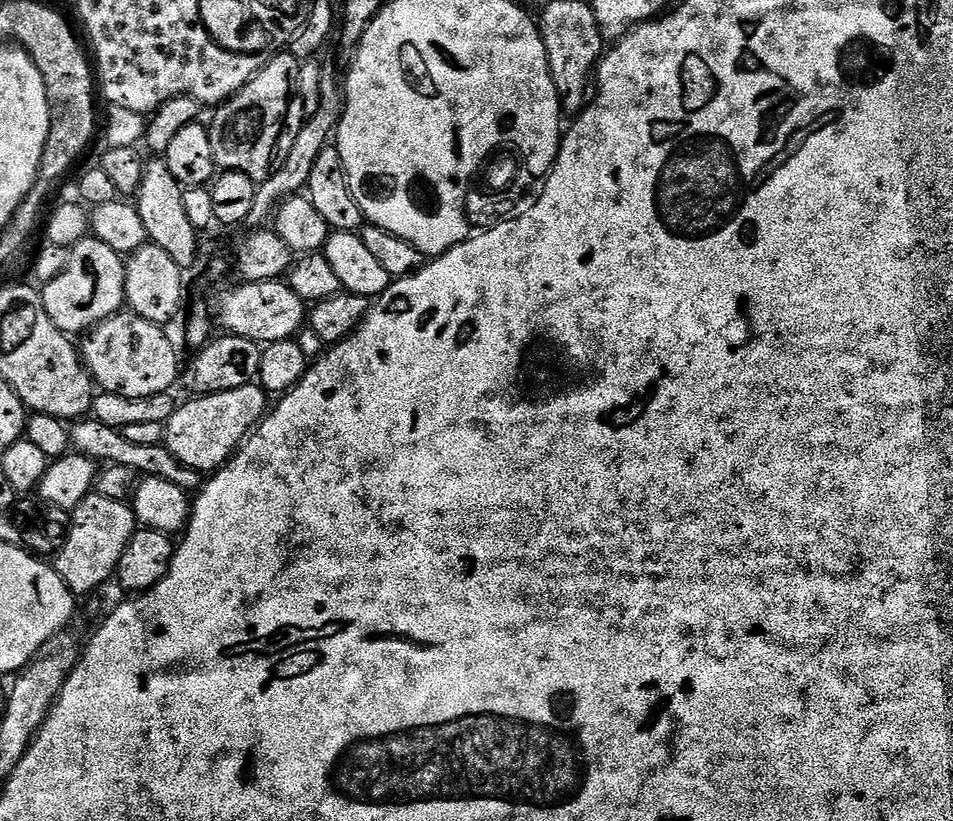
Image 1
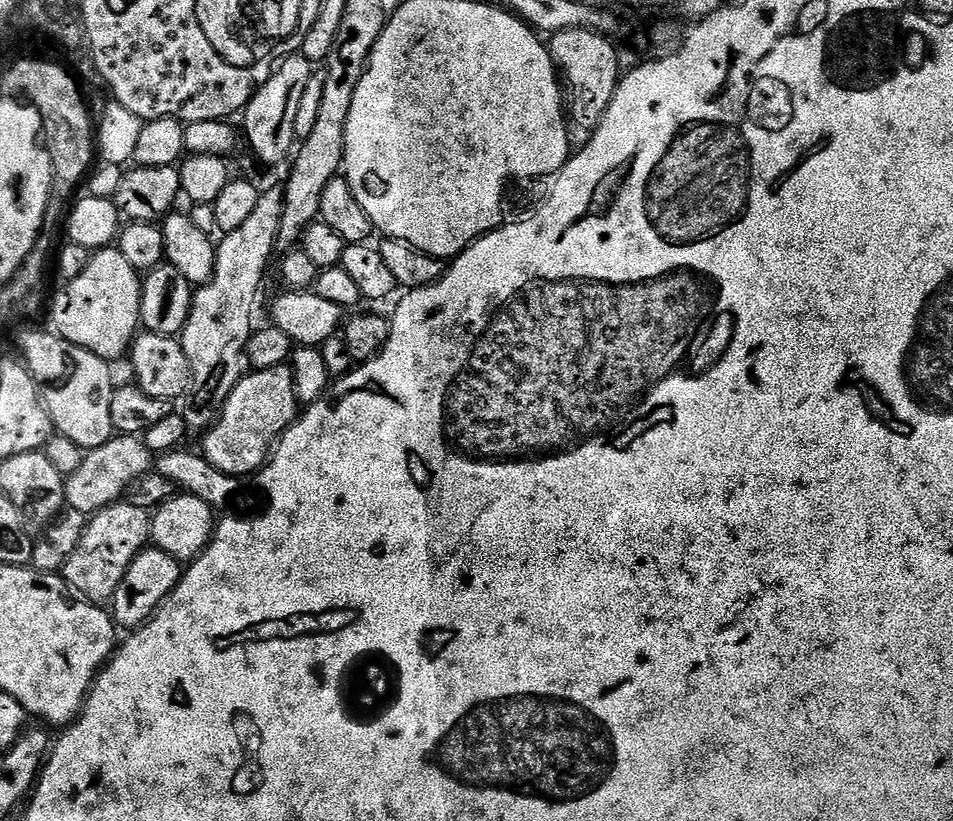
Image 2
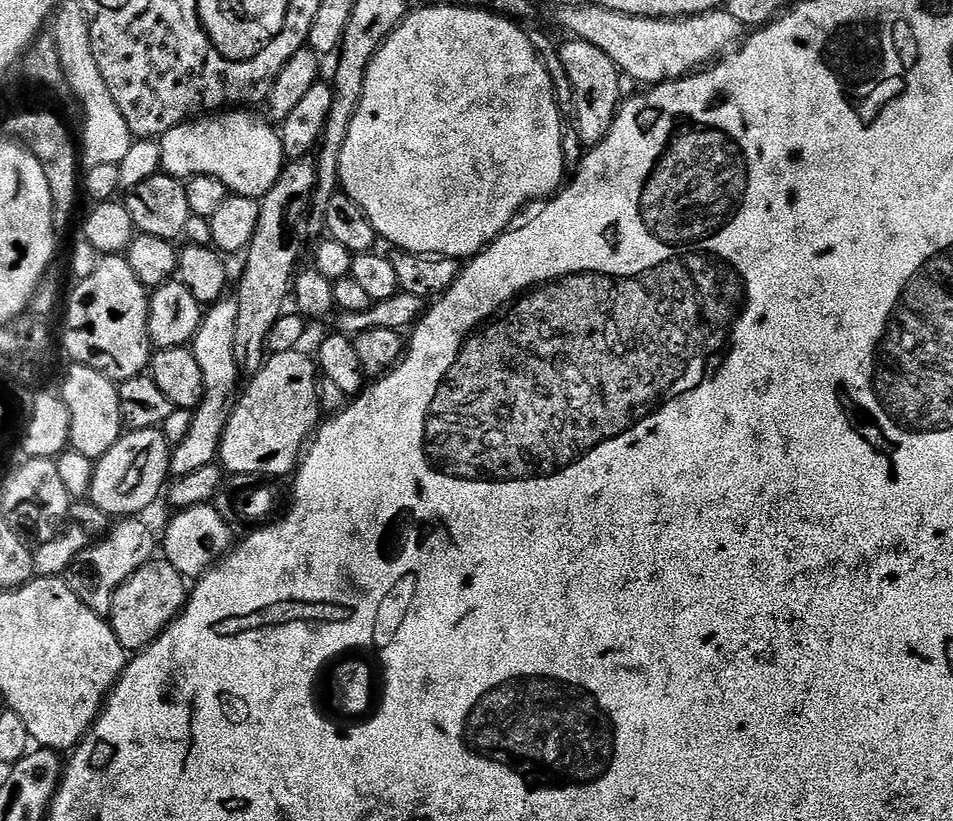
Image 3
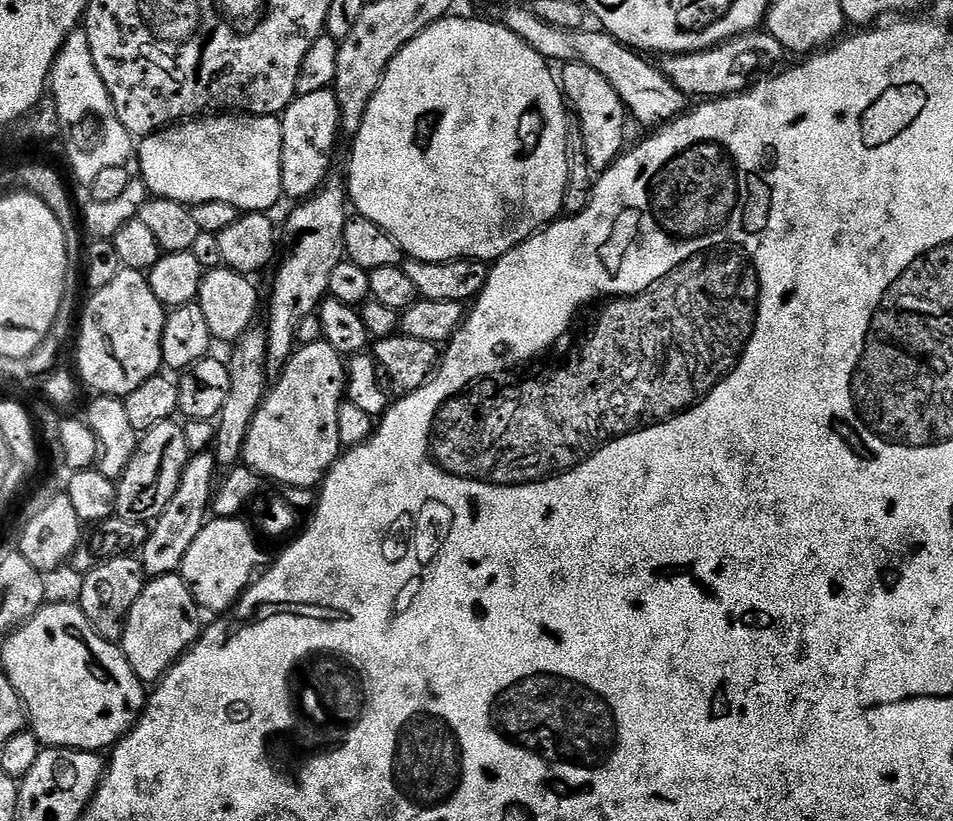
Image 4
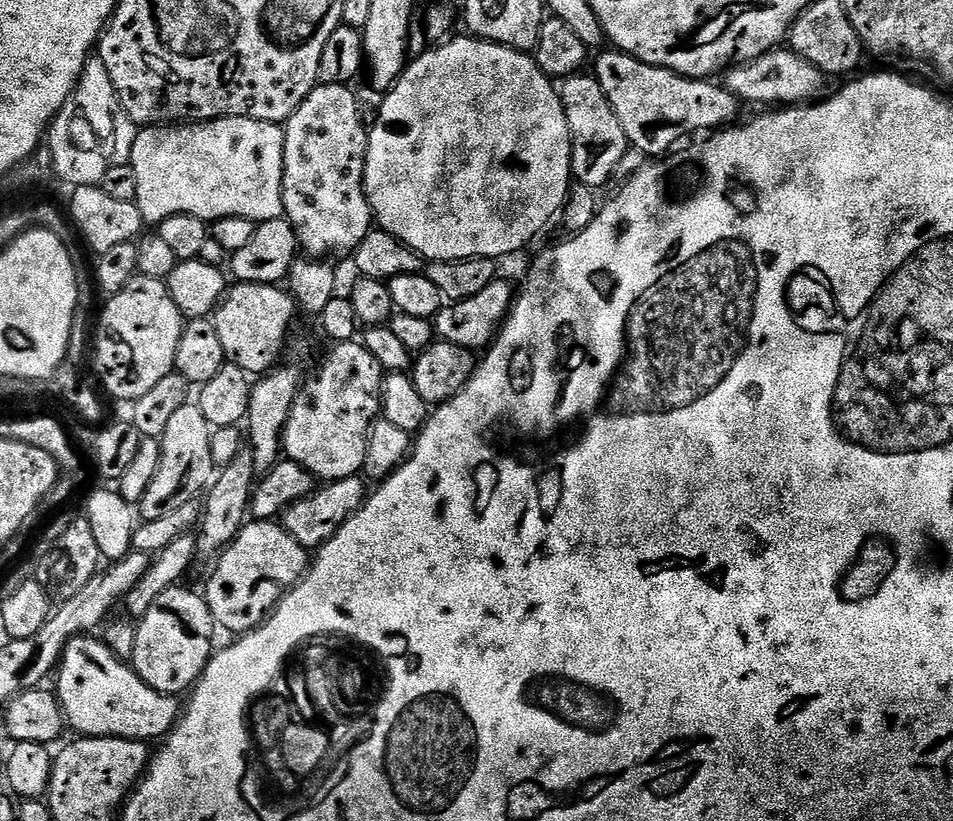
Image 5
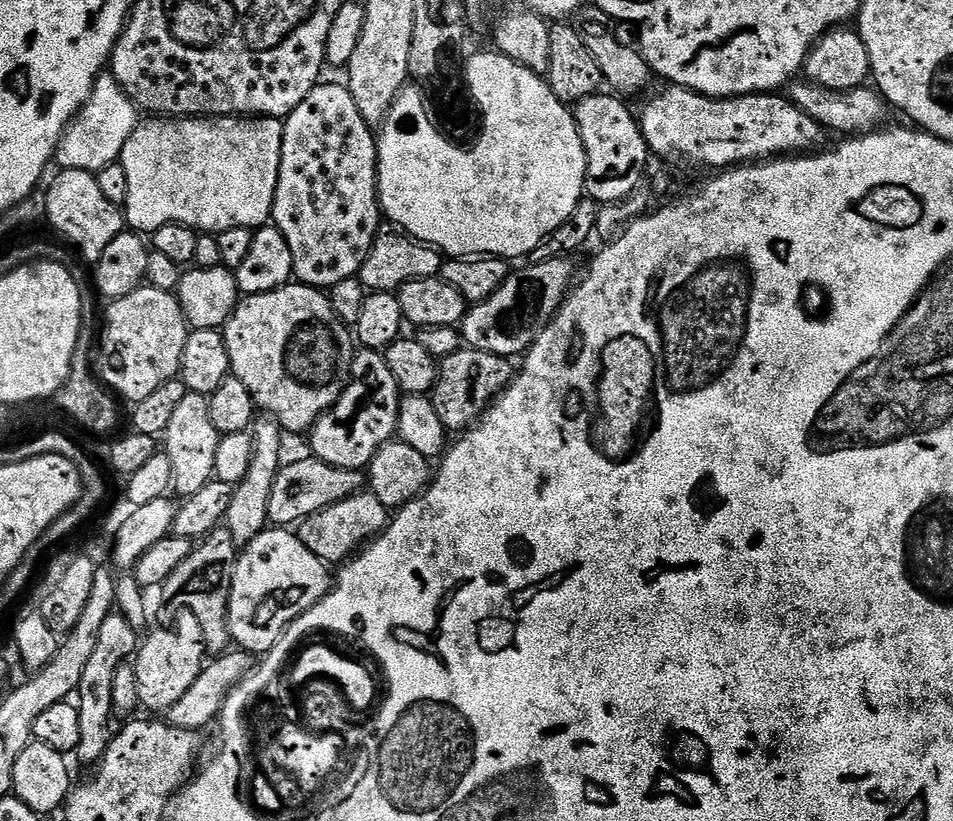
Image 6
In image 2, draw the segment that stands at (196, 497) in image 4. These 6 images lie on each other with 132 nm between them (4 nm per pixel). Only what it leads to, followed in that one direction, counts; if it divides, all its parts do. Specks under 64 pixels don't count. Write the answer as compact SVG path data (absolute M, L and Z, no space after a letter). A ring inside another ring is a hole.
M279 187L261 191L258 204L246 222L233 232L223 233L224 241L216 244L212 277L192 293L190 314L178 339L192 375L192 401L182 415L193 433L200 434L212 427L234 386L238 386L246 374L245 350L254 331L252 311L256 308L256 295L264 284L268 259L278 248L283 209L284 194Z

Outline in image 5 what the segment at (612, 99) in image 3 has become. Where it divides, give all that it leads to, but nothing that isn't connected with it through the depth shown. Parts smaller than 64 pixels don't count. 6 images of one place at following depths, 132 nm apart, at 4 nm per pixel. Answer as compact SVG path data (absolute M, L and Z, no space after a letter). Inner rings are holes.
M595 75L569 76L559 85L560 101L566 114L568 129L572 135L572 174L579 183L597 190L619 170L630 153L626 130L618 122L618 114L610 106L602 86Z

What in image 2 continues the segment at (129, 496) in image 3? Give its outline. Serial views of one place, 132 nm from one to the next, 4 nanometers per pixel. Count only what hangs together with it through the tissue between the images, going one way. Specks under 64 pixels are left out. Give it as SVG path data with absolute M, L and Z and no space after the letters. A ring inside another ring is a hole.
M116 434L102 446L85 455L82 466L64 481L64 498L68 508L85 514L97 512L107 504L115 504L127 493L130 482L153 467L154 456L145 441L136 434Z

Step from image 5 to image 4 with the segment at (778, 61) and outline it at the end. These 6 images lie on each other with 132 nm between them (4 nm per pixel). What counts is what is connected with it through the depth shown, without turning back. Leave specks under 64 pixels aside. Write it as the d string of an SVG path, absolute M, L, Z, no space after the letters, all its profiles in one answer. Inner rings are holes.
M757 30L747 36L738 36L725 44L717 44L707 52L691 52L681 56L665 55L662 71L664 77L678 90L682 90L689 98L719 98L735 96L737 92L745 91L744 72L756 72L760 68L760 60L776 60L785 55L784 47L769 36L767 31Z

